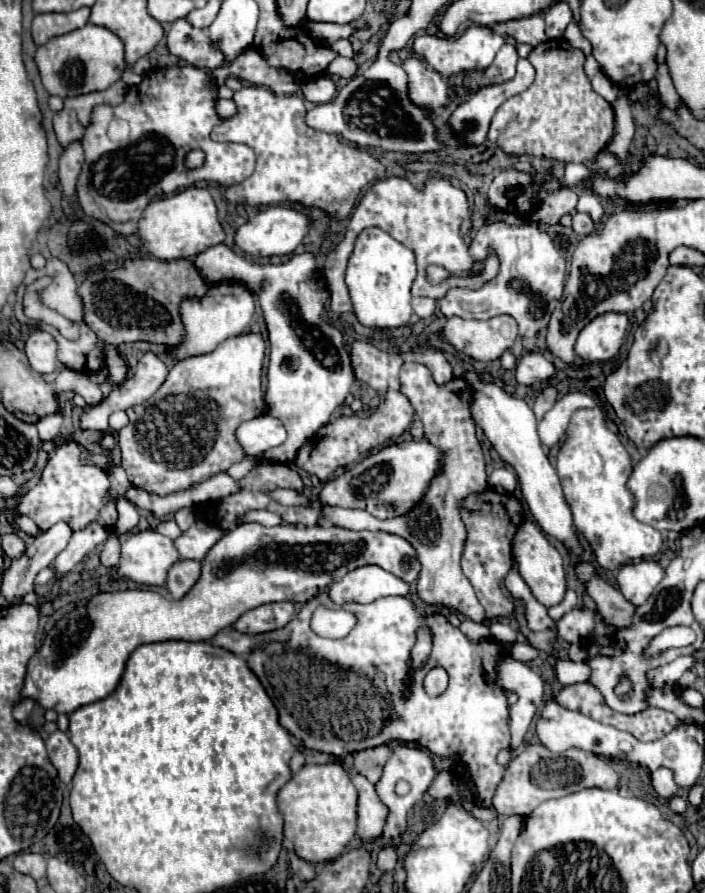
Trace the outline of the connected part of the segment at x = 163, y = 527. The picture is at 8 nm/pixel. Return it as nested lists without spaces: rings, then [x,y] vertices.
[[[169,519],[169,521],[163,521],[161,525],[159,525],[159,529],[157,529],[161,535],[167,535],[167,537],[171,537],[171,539],[177,539],[177,537],[181,537],[181,531],[179,531],[179,527],[177,527],[177,523],[173,521],[173,519]]]

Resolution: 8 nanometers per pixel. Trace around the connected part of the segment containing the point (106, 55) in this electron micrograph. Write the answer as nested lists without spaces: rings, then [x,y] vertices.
[[[87,23],[81,29],[53,37],[45,45],[41,45],[35,53],[35,63],[39,67],[43,87],[51,95],[59,95],[63,99],[77,97],[91,91],[103,91],[119,81],[125,69],[123,43],[115,33],[107,31],[105,27]]]

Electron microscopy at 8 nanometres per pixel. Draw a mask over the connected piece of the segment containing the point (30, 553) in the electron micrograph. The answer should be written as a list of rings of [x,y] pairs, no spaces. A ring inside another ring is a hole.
[[[59,521],[45,533],[39,533],[23,553],[23,557],[15,559],[11,567],[3,575],[1,593],[9,603],[17,597],[35,589],[35,577],[43,567],[49,567],[55,557],[69,545],[73,529],[67,521]]]

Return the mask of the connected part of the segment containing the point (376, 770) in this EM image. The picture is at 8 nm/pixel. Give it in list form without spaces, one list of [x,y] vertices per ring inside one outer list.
[[[383,745],[383,747],[373,747],[373,749],[367,749],[367,751],[355,753],[353,765],[371,783],[377,783],[387,759],[389,759],[389,749]]]

